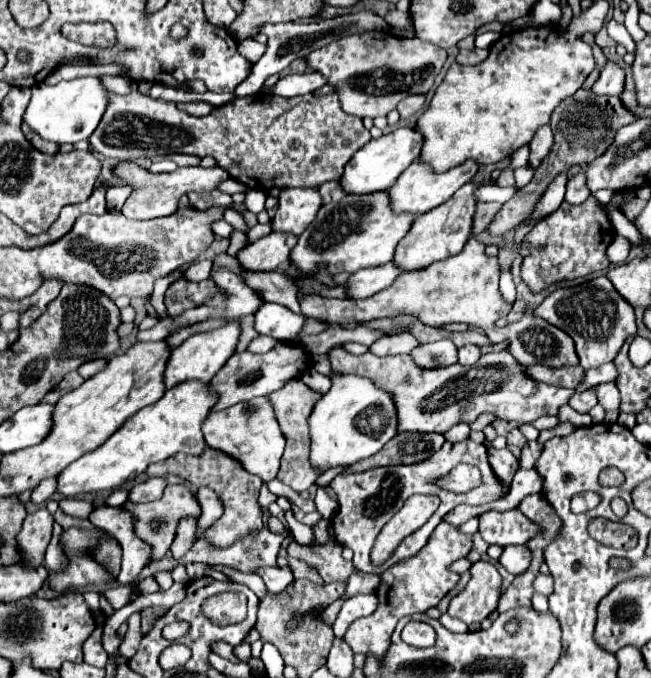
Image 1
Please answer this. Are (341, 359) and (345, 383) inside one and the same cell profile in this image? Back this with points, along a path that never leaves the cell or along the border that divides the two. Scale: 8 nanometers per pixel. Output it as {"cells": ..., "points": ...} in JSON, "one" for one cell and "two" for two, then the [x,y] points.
{"cells":"two","points":[[328,355],[334,372],[366,376],[366,378],[371,378],[379,387],[385,388],[391,394],[399,420],[397,433]]}

